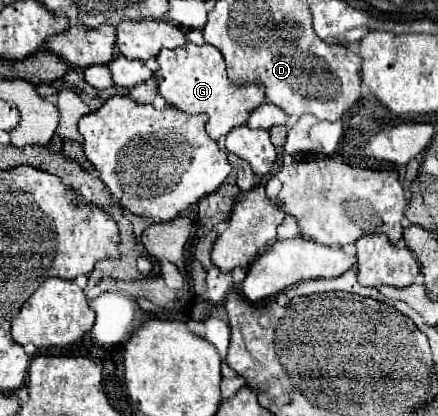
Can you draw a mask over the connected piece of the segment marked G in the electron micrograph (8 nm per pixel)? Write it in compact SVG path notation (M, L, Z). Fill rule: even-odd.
M188 41L186 47L176 49L162 49L156 57L158 69L158 91L166 99L168 105L184 111L184 113L206 113L208 127L206 133L212 139L220 139L228 135L234 127L246 125L250 113L266 101L264 87L258 83L234 85L230 83L224 67L222 53L216 47L194 45Z

